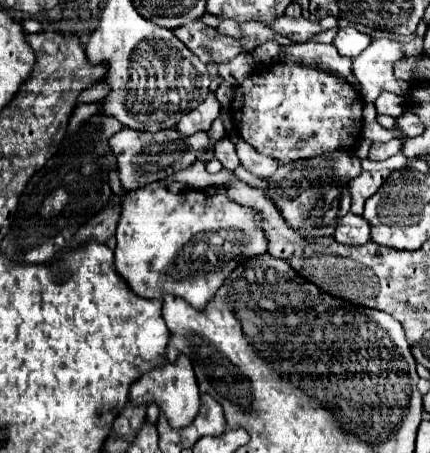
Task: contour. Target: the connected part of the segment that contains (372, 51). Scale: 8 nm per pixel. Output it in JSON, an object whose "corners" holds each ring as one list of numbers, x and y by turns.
{"corners":[[373,39,373,43,353,59,353,73,361,83,363,99,373,103,381,91,391,91,395,95,405,95,409,89,405,81,397,81,393,67,397,61,405,59,403,43,393,39]]}

